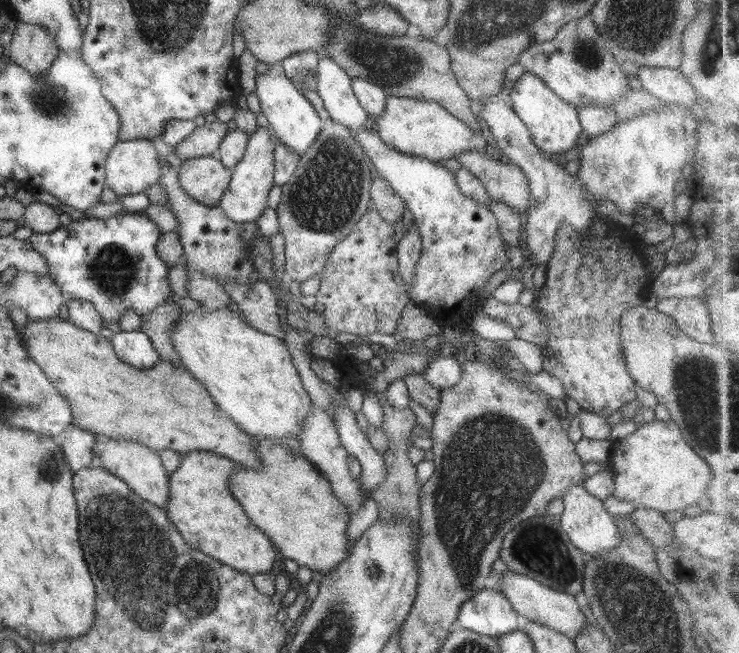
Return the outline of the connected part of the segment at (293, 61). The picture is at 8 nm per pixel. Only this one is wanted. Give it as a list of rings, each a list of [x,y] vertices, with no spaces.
[[[299,52],[279,63],[284,76],[300,91],[315,91],[316,67],[322,55],[313,52]]]

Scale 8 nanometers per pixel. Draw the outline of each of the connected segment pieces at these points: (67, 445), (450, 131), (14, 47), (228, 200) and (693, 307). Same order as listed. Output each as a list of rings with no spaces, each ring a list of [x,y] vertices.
[[[73,426],[69,436],[60,444],[61,452],[65,456],[65,462],[67,462],[71,473],[78,472],[87,466],[95,465],[96,460],[91,455],[91,448],[99,440],[100,437],[93,433]]]
[[[387,96],[385,110],[381,116],[375,118],[375,122],[376,134],[384,146],[409,154],[409,156],[426,158],[434,163],[447,160],[447,158],[455,158],[459,152],[465,152],[465,150],[482,151],[485,145],[480,134],[468,128],[465,123],[462,124],[459,119],[453,117],[435,101]]]
[[[19,21],[6,51],[10,60],[29,72],[32,78],[42,76],[60,52],[47,30]]]
[[[261,121],[258,128],[248,136],[245,152],[239,163],[231,168],[232,175],[227,190],[221,195],[217,208],[235,224],[254,222],[267,207],[267,192],[273,186],[274,138],[267,133],[268,127]]]
[[[703,297],[658,299],[654,308],[673,319],[690,340],[714,344],[710,316],[707,316],[709,312]]]

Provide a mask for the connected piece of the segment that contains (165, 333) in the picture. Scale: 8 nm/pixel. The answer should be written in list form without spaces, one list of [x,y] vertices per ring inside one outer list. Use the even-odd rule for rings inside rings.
[[[171,300],[153,307],[147,315],[140,318],[139,330],[146,334],[152,342],[160,360],[173,363],[173,365],[181,365],[181,362],[179,362],[179,356],[173,350],[169,333],[171,333],[175,321],[181,315],[183,315],[183,312],[181,312],[176,302]]]

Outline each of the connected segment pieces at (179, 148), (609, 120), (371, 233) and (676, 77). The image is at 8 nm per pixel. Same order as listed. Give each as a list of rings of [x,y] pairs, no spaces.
[[[215,121],[195,128],[180,144],[174,147],[174,153],[181,161],[216,155],[222,139],[227,134],[226,124]]]
[[[583,106],[577,109],[577,118],[580,122],[581,140],[579,146],[590,139],[601,137],[609,133],[618,121],[617,115],[611,106]]]
[[[367,210],[349,234],[329,252],[324,270],[317,276],[313,295],[316,302],[323,306],[325,328],[329,328],[331,336],[341,332],[355,336],[381,332],[394,336],[399,314],[410,300],[398,271],[397,242],[393,235],[390,223],[385,222],[375,210]]]
[[[639,67],[636,78],[656,102],[673,103],[696,109],[695,91],[677,69]]]

